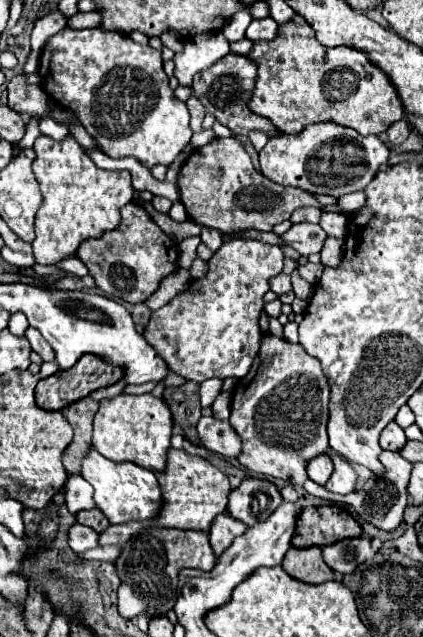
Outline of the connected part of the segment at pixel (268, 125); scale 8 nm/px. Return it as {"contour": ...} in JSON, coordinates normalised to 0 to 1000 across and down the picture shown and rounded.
{"contour":[[[541,83],[527,93],[518,93],[499,108],[466,115],[456,121],[452,140],[456,140],[456,149],[480,162],[489,177],[508,181],[508,187],[522,196],[541,199],[556,215],[579,218],[579,215],[589,215],[593,206],[617,206],[636,218],[645,218],[645,215],[664,212],[664,206],[631,184],[608,184],[608,177],[598,177],[584,165],[593,159],[593,149],[598,149],[598,140],[603,140],[603,127],[608,127],[603,96],[593,96],[584,86]]]}

